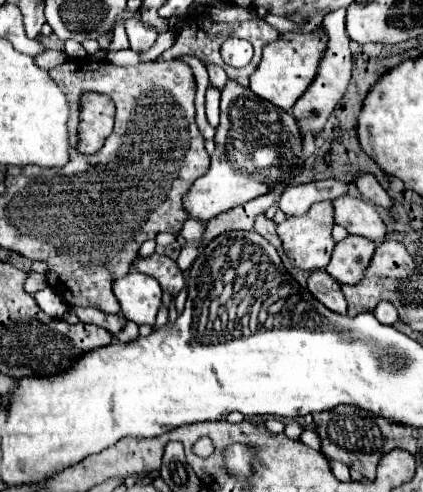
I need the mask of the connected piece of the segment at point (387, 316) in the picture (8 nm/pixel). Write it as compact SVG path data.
M381 301L373 313L381 323L389 323L389 325L393 325L399 319L399 313L391 301Z

